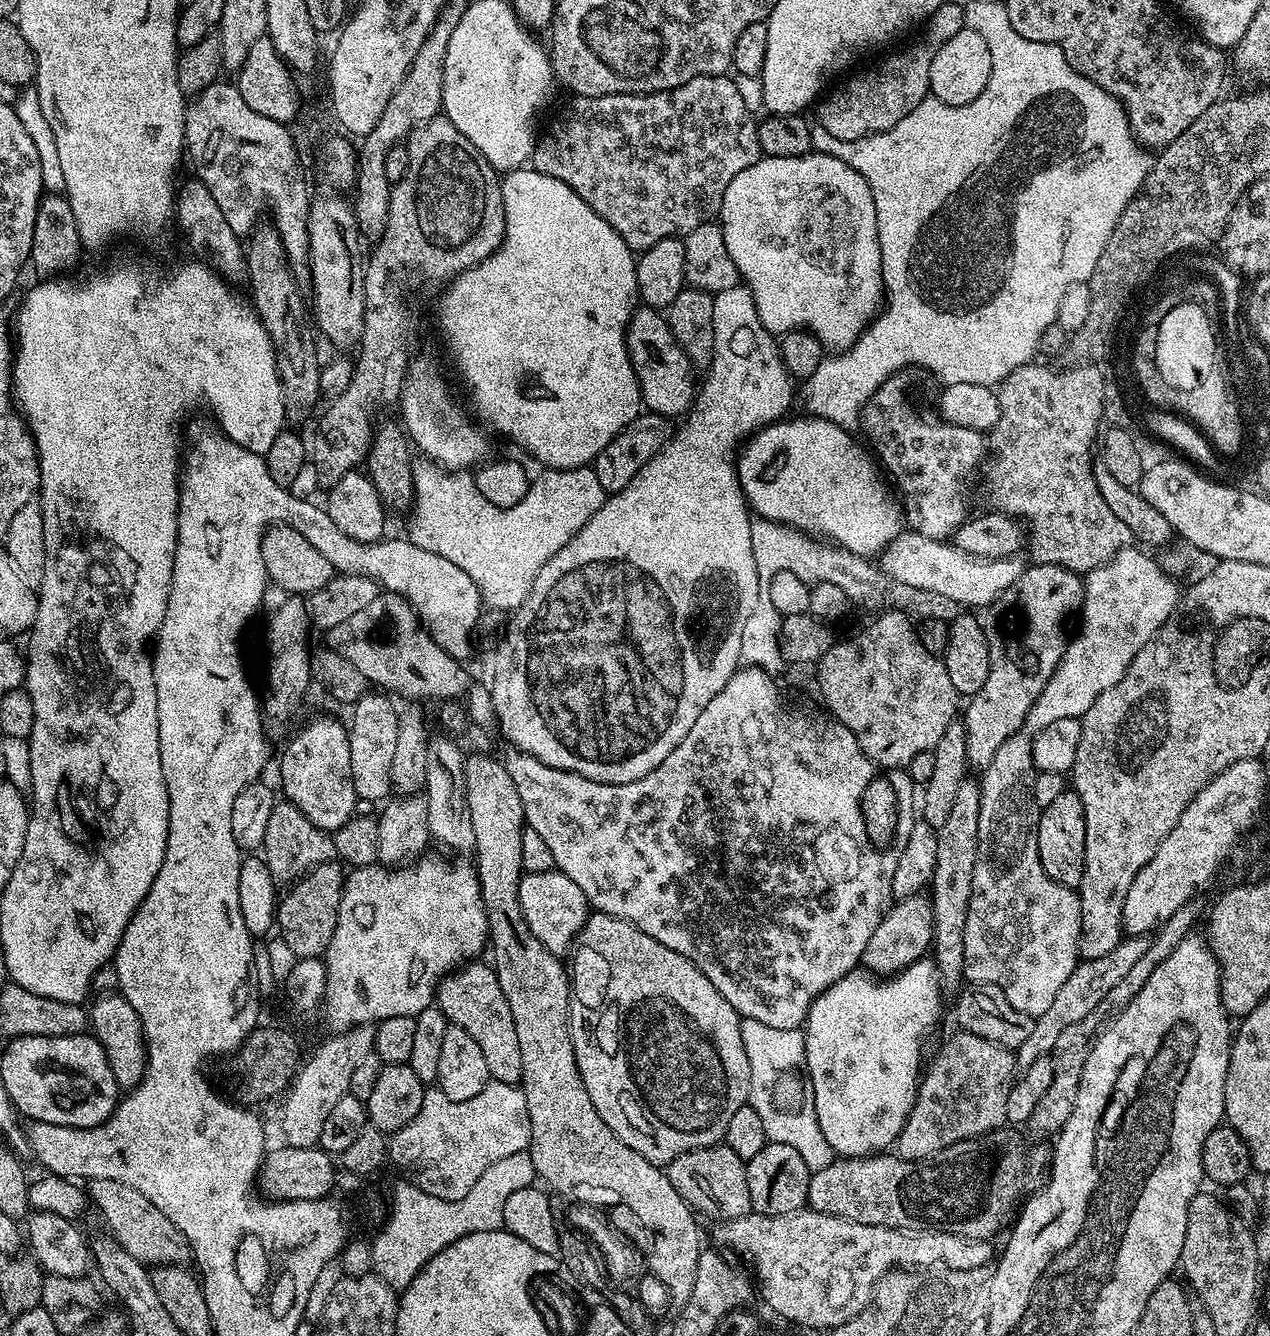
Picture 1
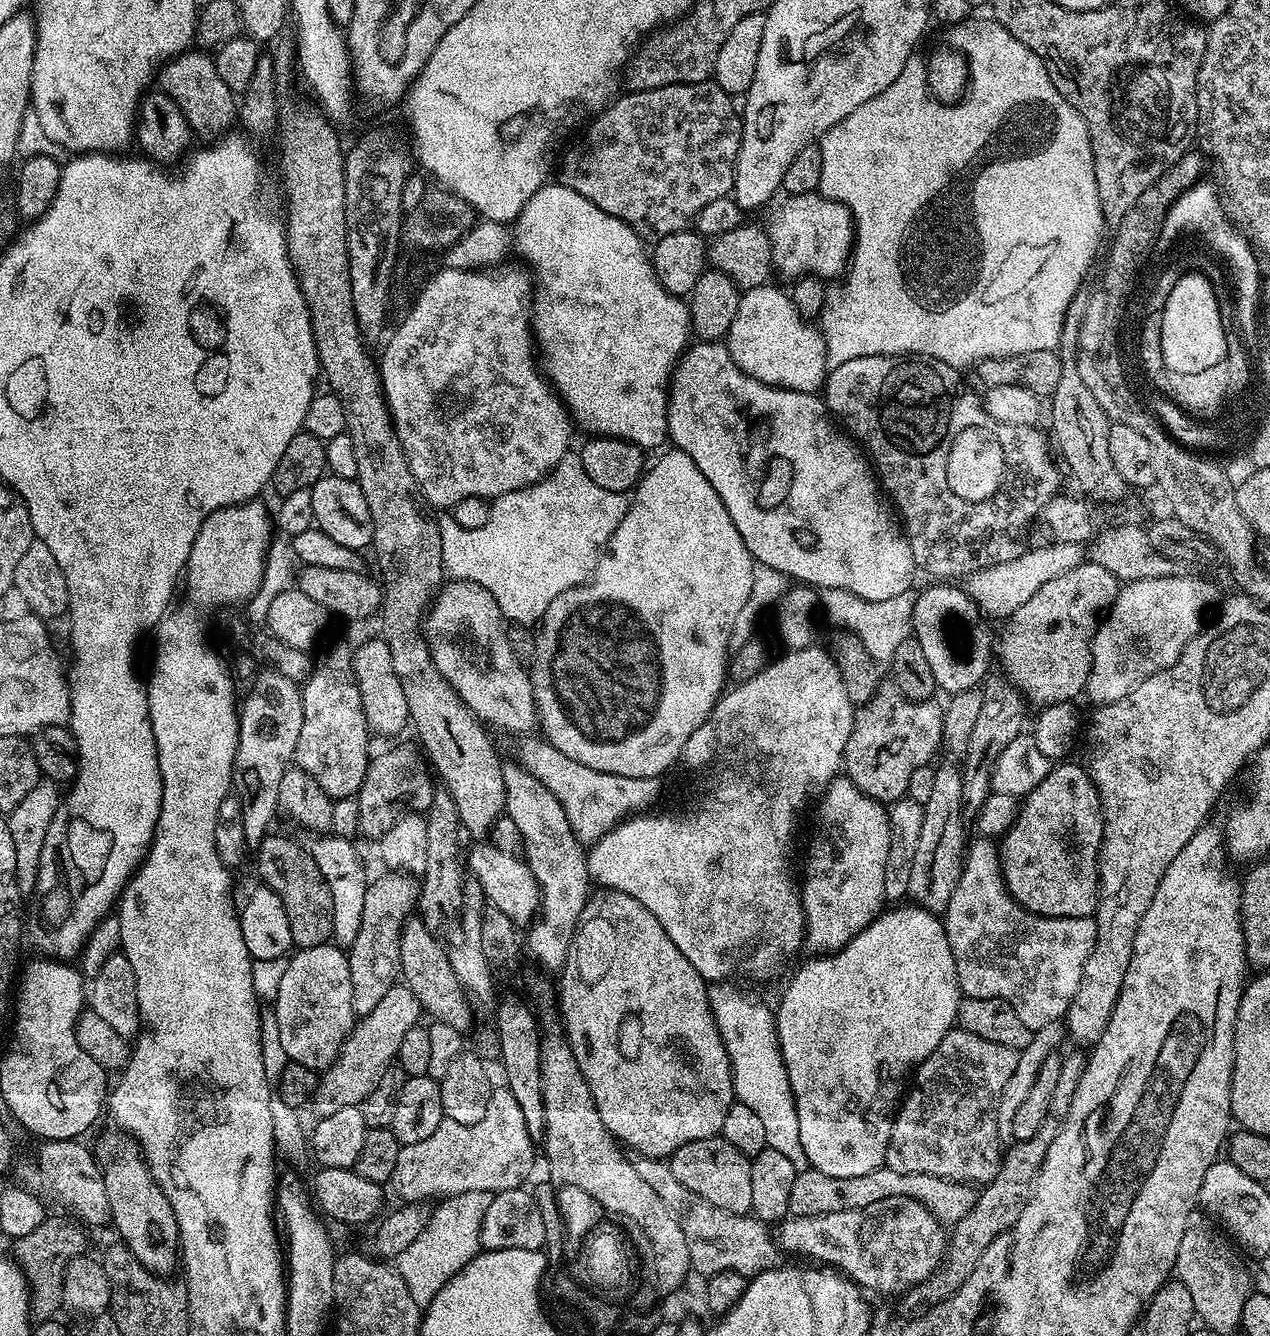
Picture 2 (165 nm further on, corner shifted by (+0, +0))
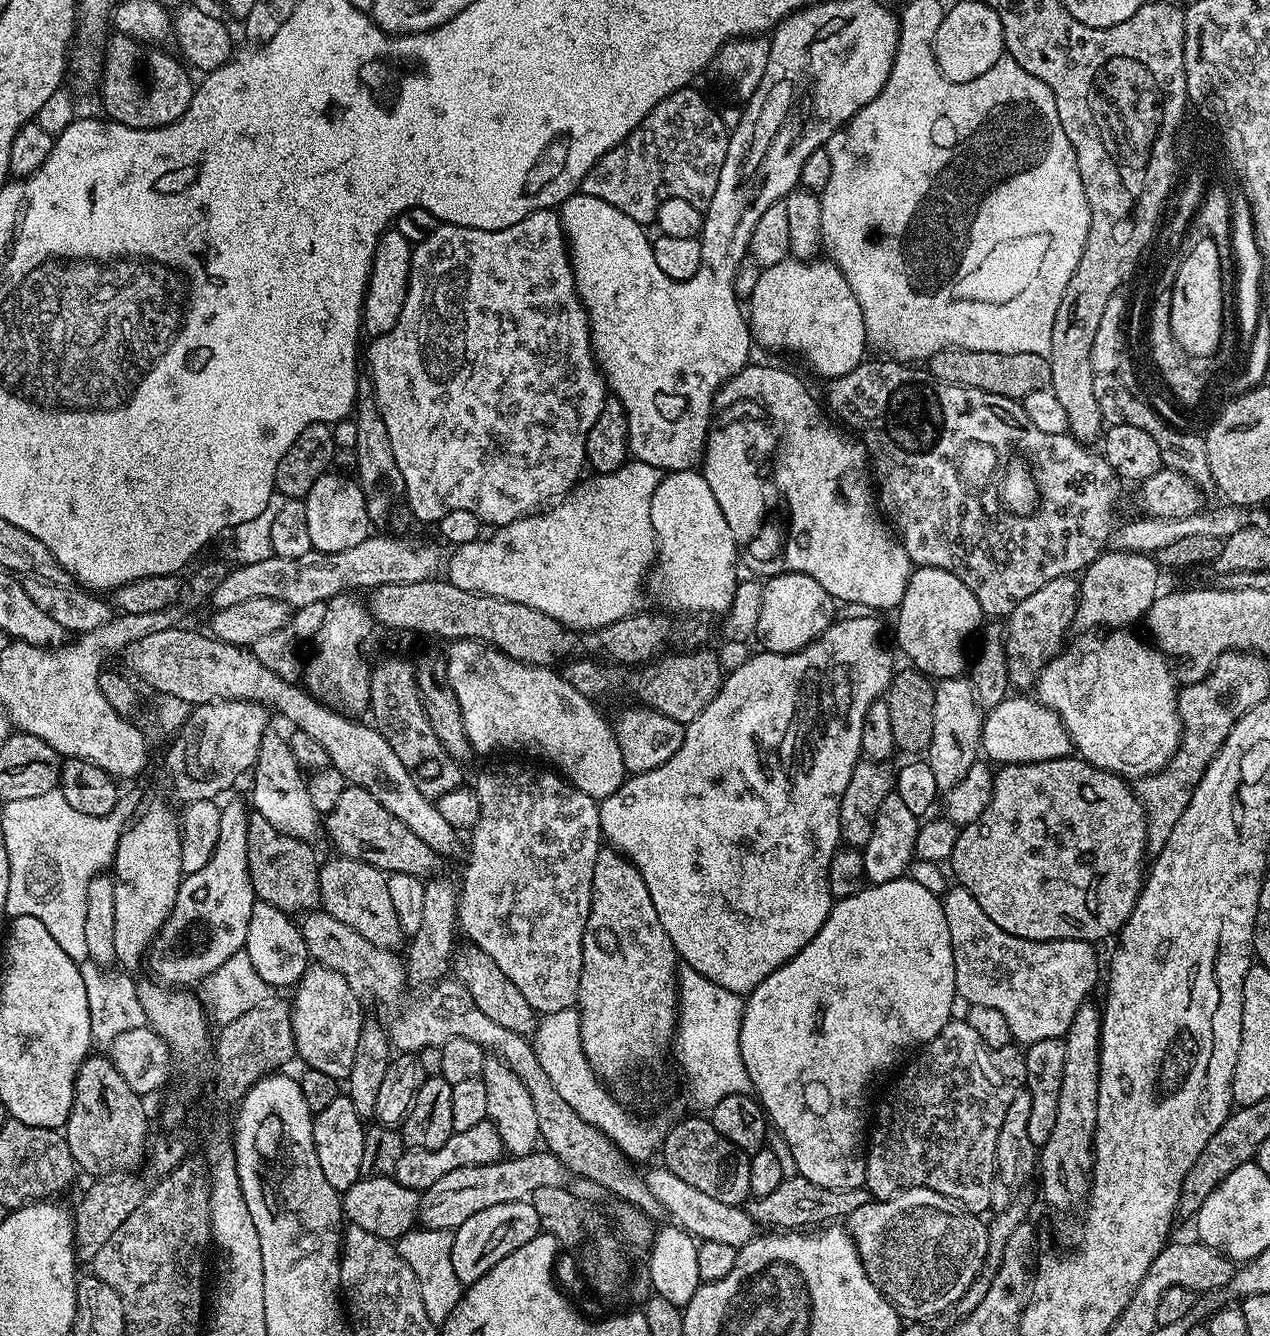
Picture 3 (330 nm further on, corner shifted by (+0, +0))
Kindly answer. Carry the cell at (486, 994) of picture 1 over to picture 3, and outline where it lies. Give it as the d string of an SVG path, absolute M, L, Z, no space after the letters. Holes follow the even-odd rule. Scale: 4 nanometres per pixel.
M345 858L335 859L330 861L328 865L325 863L320 870L320 903L323 911L329 912L334 918L338 918L338 922L346 922L346 926L350 926L350 930L362 934L362 938L366 938L366 942L374 942L374 946L378 946L387 952L396 952L399 949L399 944L405 943L406 935L402 926L399 925L393 899L390 898L387 885L388 876L366 862Z

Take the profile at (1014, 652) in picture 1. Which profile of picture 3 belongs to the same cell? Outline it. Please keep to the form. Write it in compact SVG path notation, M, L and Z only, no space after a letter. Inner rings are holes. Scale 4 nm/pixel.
M1115 550L1101 552L1099 558L1091 566L1085 568L1082 573L1075 627L1077 629L1084 628L1080 630L1124 630L1132 626L1135 620L1143 621L1161 591L1160 575L1162 575L1162 569L1151 555L1143 552L1118 552Z

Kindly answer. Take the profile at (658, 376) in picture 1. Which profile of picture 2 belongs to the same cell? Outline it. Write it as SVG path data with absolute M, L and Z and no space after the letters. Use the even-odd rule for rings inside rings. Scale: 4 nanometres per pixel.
M718 340L696 342L685 348L680 361L676 363L676 369L672 371L668 390L668 440L676 443L673 445L679 451L690 454L690 458L694 458L694 466L698 466L698 470L702 470L702 475L706 477L706 482L714 486L718 498L722 498L722 506L726 506L726 514L730 514L730 522L738 526L738 534L742 534L742 542L746 542L746 550L757 565L764 564L765 569L781 572L804 586L815 586L817 589L841 588L867 600L894 598L913 587L912 572L914 573L916 563L912 557L910 542L882 495L877 473L869 457L830 419L826 405L819 395L758 382L758 378L750 378L736 365L727 343Z

